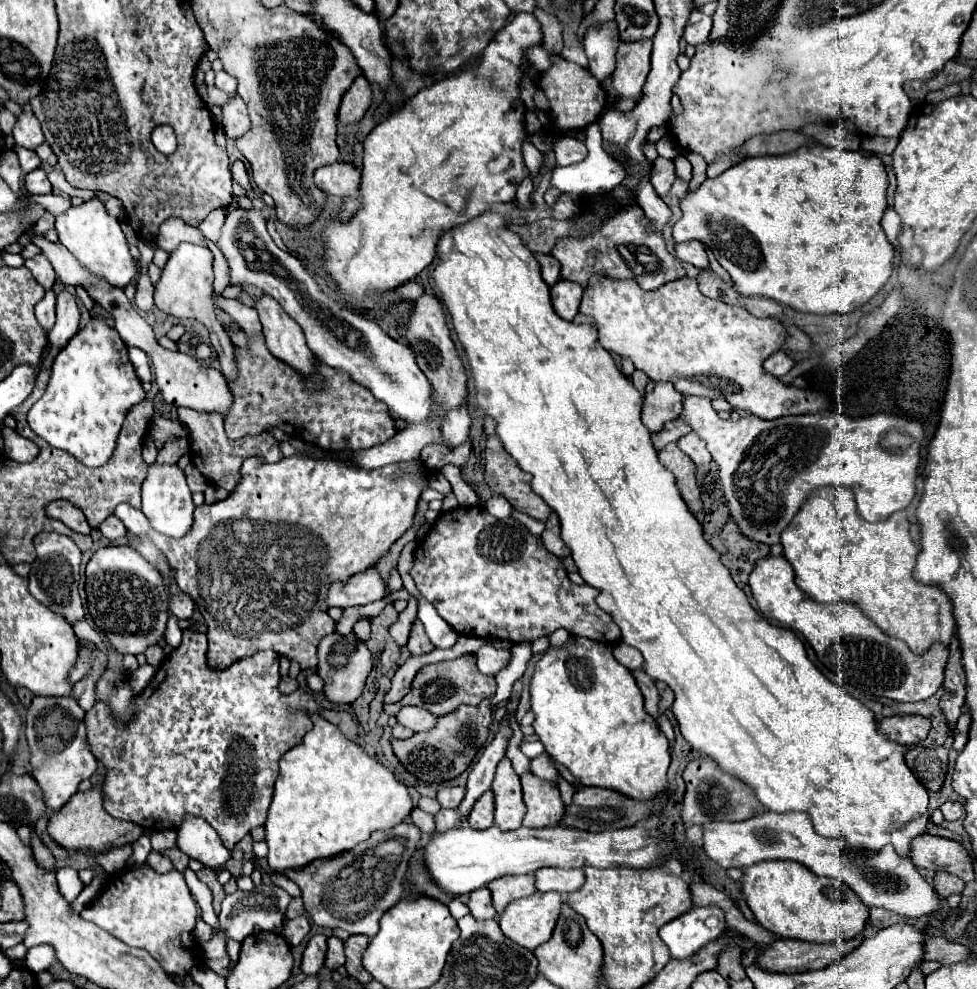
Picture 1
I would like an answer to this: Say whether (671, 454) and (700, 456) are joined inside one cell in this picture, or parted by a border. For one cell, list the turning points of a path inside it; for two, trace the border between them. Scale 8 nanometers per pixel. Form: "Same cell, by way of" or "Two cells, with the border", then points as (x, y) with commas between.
Two cells, with the border (677, 442), (678, 447), (692, 459), (693, 464), (697, 468)

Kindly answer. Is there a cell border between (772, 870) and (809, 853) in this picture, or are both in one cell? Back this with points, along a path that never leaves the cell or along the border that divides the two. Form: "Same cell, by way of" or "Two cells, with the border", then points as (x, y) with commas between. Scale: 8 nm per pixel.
Two cells, with the border (741, 868), (767, 860), (797, 861), (811, 869), (816, 875), (838, 879), (838, 881), (846, 883), (864, 902), (864, 905), (868, 907)

